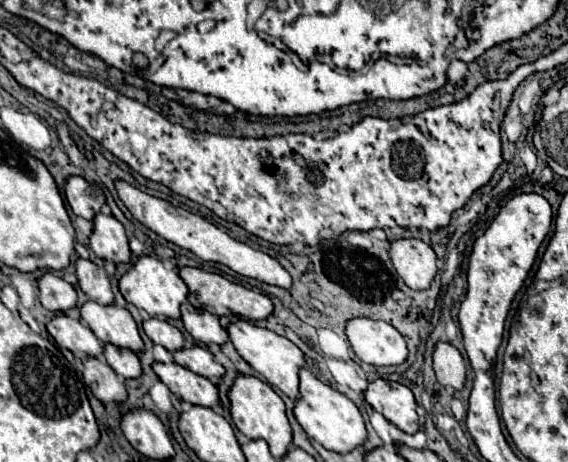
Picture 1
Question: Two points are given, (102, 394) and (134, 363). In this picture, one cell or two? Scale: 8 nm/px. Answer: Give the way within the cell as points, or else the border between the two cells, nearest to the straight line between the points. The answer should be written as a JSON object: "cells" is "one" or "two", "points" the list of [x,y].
{"cells":"two","points":[[101,356],[112,367],[112,370],[114,370],[116,374],[119,374],[123,379],[127,381]]}

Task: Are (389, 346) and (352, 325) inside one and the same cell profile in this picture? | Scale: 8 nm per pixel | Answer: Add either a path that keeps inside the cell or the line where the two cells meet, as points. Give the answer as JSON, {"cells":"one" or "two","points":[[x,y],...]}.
{"cells":"one","points":[[371,335]]}

